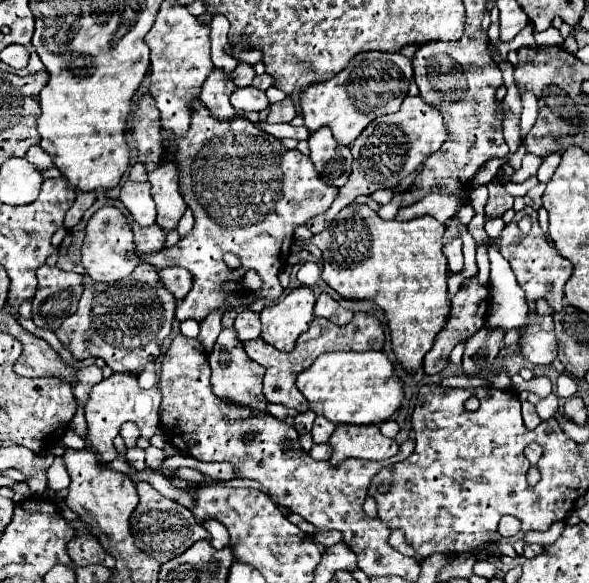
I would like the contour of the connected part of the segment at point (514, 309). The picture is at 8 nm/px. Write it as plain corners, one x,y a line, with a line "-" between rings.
495,245
489,247
491,259
491,295
485,327
499,327
501,331
521,329
527,323
527,301
523,289
517,285
515,273
507,259
501,257

